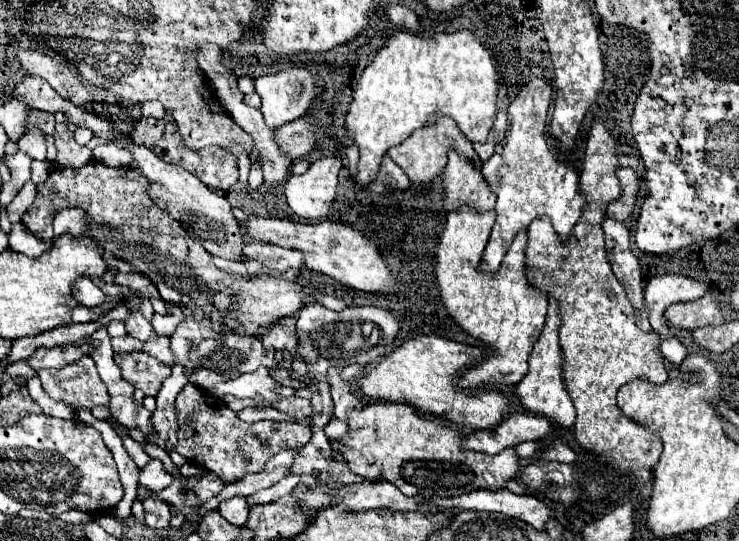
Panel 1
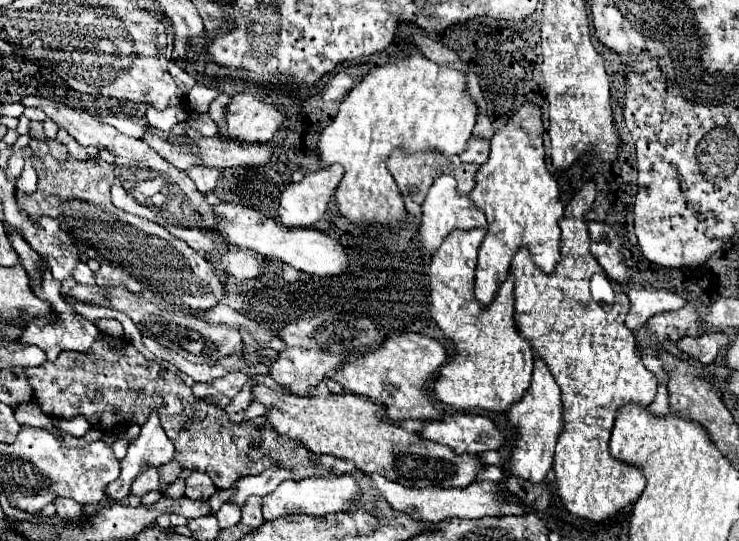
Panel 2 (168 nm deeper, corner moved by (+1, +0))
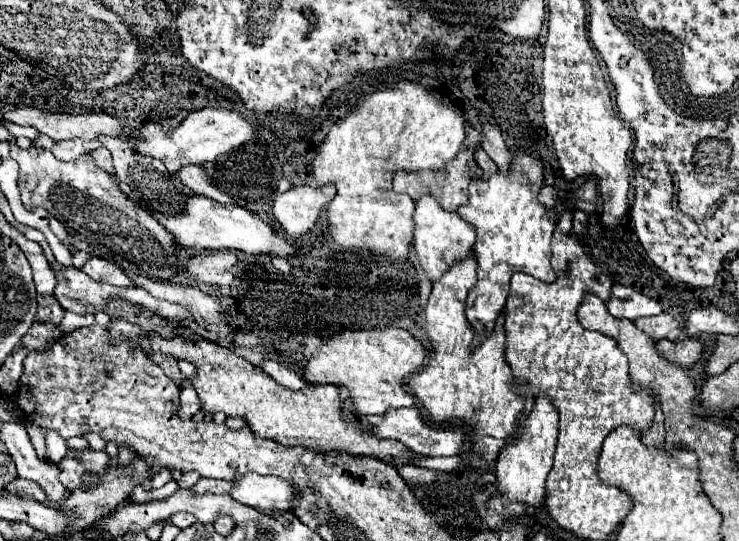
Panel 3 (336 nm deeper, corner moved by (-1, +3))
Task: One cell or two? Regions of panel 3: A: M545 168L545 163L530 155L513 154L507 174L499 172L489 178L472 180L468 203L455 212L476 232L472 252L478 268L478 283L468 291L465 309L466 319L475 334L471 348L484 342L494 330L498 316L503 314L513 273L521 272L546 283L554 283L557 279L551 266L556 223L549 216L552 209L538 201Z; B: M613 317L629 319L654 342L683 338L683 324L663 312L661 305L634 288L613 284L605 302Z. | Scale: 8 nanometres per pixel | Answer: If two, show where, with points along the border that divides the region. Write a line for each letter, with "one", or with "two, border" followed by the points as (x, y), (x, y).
A: one
B: two, border (662, 311), (660, 314), (640, 316), (632, 321)

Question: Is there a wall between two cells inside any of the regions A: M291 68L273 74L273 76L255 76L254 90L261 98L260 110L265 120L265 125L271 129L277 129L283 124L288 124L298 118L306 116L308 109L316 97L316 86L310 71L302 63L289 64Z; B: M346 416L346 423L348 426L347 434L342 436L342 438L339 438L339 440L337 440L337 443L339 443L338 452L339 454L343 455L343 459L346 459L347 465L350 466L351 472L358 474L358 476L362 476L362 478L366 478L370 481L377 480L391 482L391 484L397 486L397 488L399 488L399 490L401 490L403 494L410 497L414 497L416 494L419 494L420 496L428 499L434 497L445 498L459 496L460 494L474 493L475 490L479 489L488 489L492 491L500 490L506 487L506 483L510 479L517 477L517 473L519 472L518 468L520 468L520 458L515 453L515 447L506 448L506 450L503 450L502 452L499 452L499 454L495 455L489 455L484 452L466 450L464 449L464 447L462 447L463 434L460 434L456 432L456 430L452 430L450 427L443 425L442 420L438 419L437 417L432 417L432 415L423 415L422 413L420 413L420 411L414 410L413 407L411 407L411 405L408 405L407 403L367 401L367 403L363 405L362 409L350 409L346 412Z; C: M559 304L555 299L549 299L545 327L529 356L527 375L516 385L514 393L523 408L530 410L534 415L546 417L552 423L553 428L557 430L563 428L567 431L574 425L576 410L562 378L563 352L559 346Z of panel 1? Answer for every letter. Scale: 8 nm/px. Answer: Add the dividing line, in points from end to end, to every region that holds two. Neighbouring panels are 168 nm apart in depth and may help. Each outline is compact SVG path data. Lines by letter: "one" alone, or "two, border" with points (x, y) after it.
A: one
B: one
C: one

